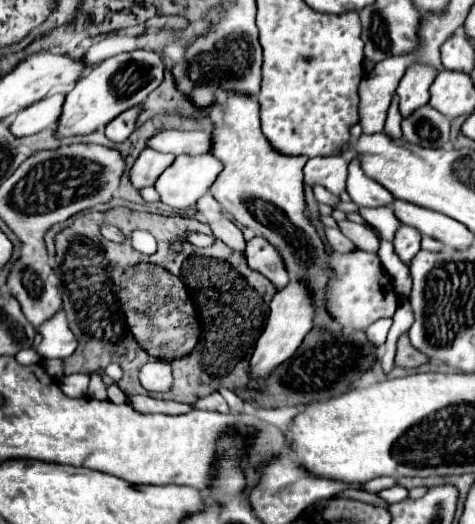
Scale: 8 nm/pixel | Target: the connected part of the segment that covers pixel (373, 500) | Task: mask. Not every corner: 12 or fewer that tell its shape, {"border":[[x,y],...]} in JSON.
{"border":[[348,489],[336,497],[360,500],[388,508],[389,504],[377,494]]}

